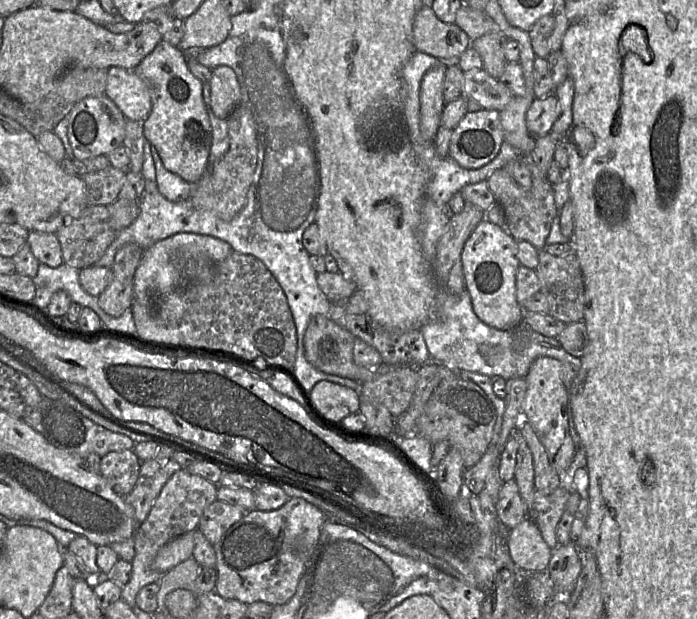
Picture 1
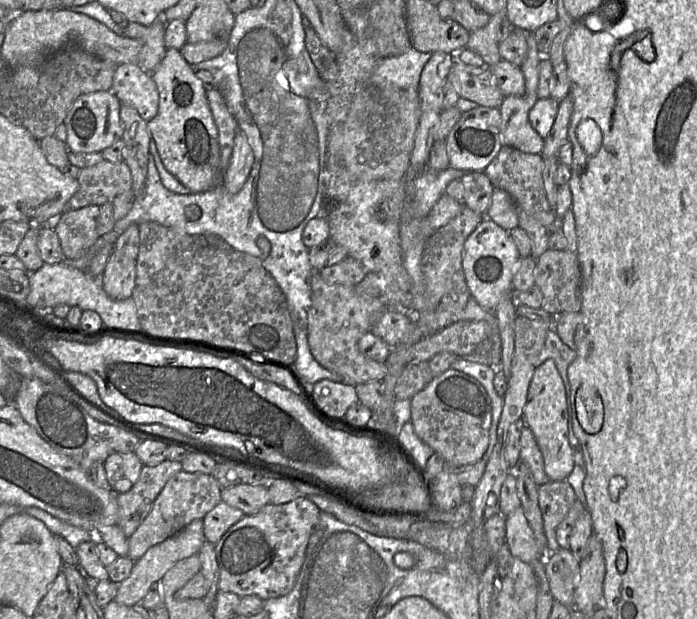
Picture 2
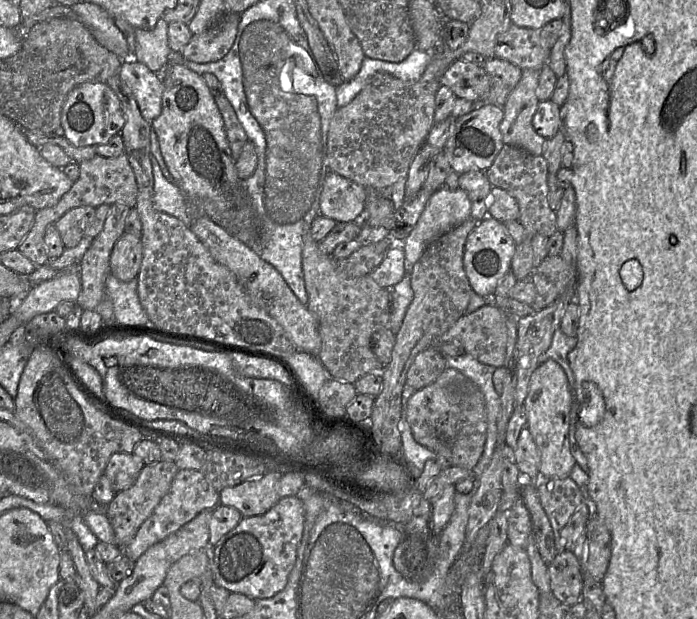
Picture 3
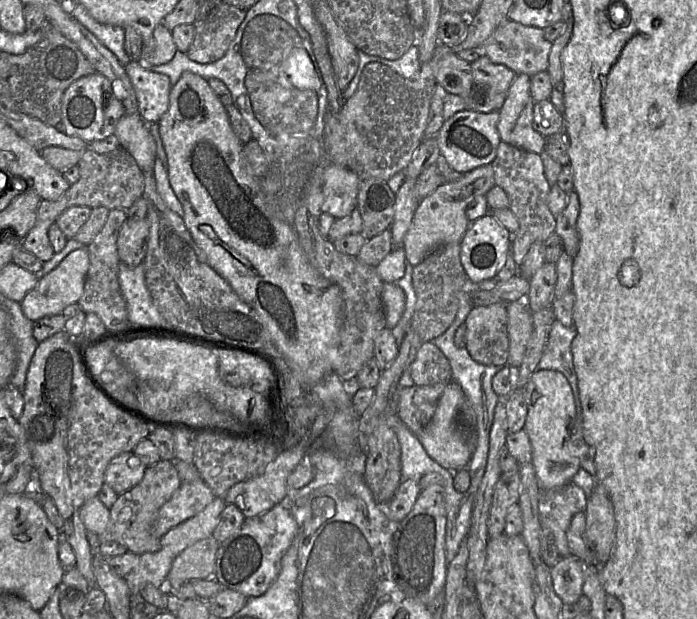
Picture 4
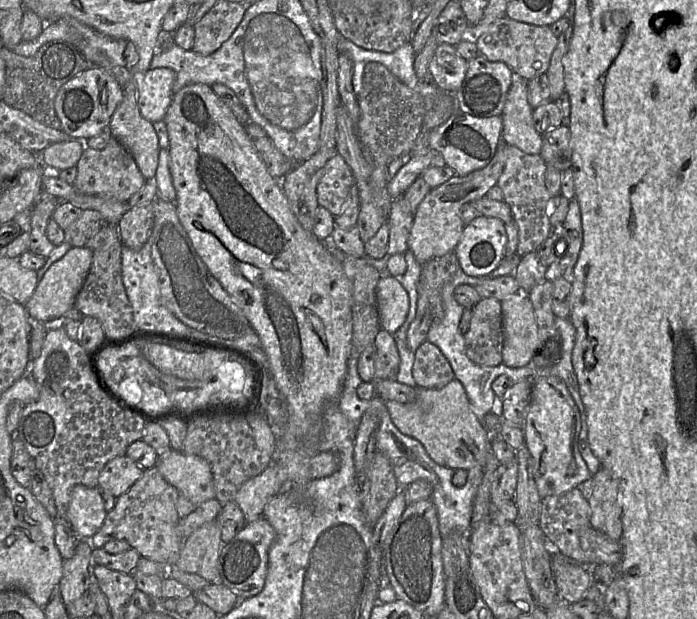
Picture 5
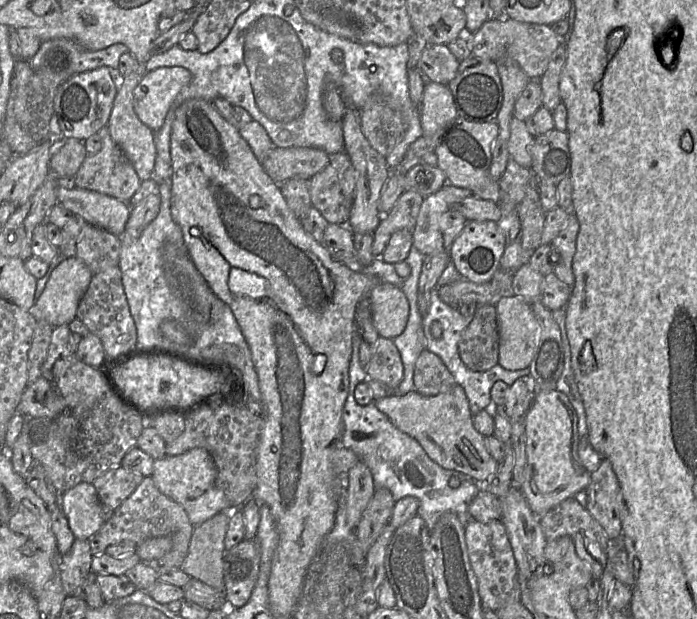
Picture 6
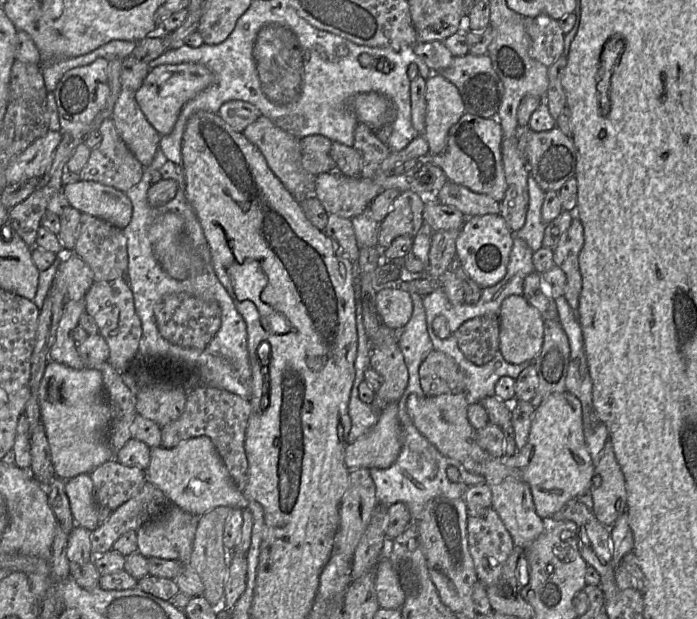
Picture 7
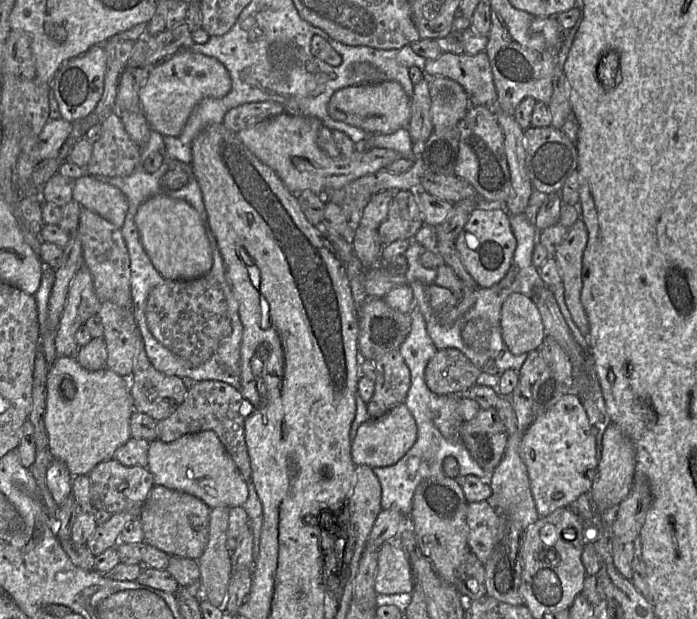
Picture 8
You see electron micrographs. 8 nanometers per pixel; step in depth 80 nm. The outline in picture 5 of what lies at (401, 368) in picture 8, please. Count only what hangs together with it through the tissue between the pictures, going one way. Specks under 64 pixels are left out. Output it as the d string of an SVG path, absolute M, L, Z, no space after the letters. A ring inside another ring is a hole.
M381 329L374 343L376 345L375 380L395 379L400 366L400 354L393 334Z

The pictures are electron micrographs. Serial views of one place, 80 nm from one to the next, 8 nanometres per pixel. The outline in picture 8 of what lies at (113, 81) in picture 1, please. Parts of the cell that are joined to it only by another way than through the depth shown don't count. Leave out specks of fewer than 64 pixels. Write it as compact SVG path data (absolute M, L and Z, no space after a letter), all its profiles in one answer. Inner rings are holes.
M182 48L166 61L152 67L139 91L141 111L152 130L163 137L179 136L194 108L206 98L222 98L231 89L231 78L216 58Z

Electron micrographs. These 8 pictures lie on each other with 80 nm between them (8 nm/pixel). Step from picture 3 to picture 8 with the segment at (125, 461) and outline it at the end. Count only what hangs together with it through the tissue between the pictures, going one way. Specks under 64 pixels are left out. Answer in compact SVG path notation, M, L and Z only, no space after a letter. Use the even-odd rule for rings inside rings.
M116 459L100 462L89 472L88 476L93 508L105 510L112 515L143 505L155 485L153 475L147 467L127 467Z

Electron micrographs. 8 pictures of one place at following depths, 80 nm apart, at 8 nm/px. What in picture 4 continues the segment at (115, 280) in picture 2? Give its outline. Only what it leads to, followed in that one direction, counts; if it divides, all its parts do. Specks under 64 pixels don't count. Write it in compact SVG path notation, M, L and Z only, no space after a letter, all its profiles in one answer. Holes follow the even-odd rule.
M127 217L117 239L120 262L130 267L142 263L146 254L148 236L149 223L146 218L133 220Z

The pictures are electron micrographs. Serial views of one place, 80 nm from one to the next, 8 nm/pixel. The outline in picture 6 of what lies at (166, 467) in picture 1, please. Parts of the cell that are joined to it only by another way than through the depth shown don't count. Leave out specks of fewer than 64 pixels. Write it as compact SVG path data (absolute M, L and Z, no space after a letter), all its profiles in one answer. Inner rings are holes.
M148 475L113 510L111 516L105 520L100 529L89 538L89 542L92 553L101 554L109 545L118 541L131 540L136 544L140 544L150 538L170 536L173 540L172 549L153 564L181 568L187 554L193 526L182 505L163 493L155 484L152 476Z

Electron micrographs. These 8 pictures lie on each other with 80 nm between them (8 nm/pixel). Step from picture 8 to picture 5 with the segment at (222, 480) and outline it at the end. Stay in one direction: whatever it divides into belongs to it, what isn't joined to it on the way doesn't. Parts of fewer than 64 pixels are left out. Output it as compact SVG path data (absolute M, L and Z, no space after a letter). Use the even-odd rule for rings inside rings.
M171 449L168 453L159 456L156 467L179 494L187 497L196 506L216 497L211 467L202 457Z

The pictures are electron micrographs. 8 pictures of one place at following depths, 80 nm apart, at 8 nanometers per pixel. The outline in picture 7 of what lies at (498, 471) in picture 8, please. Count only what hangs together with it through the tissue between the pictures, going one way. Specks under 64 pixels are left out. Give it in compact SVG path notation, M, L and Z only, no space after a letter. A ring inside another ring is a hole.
M508 478L490 487L492 507L514 545L527 549L544 530L544 521L535 511L529 486L522 480Z

